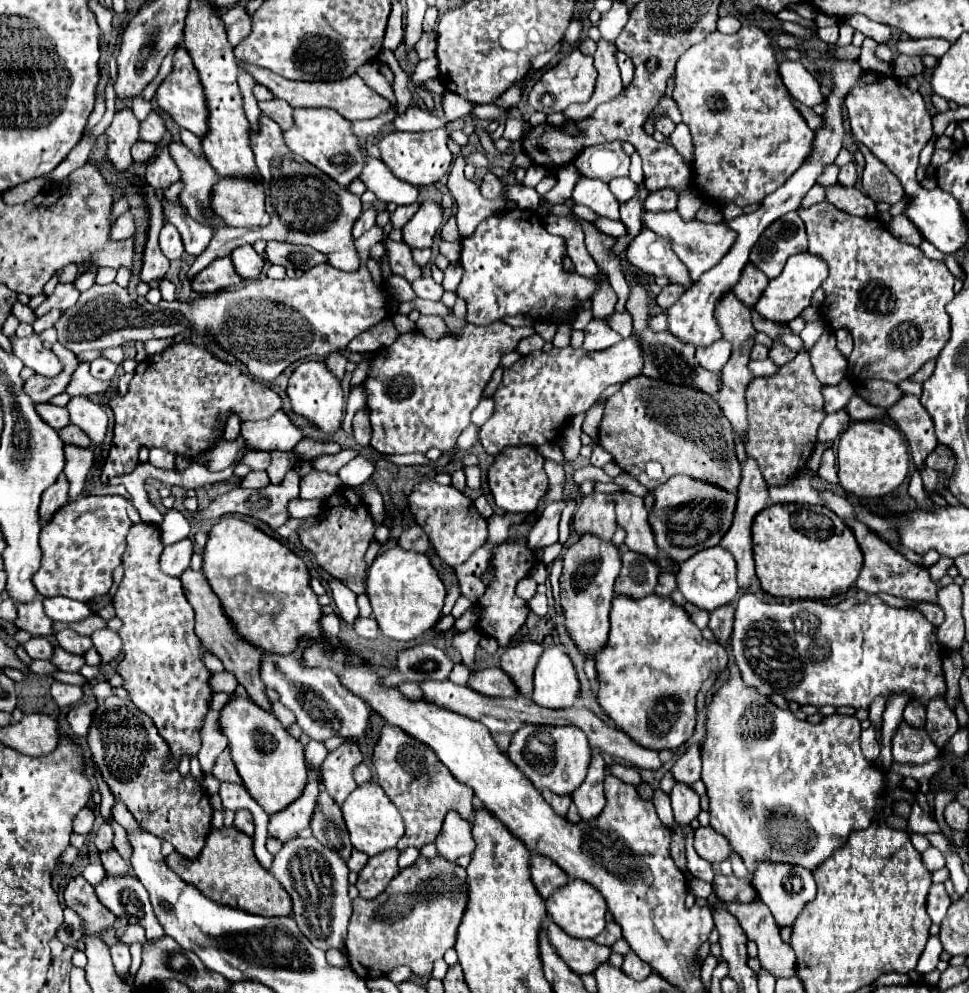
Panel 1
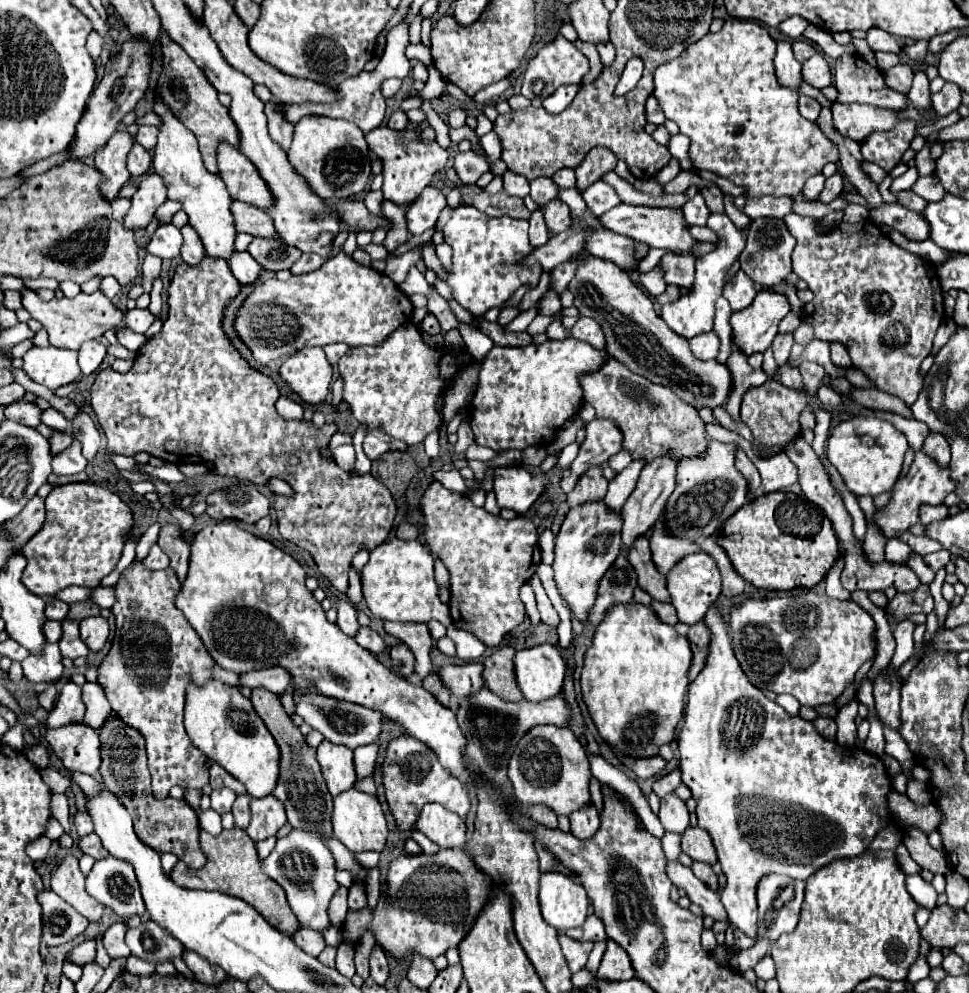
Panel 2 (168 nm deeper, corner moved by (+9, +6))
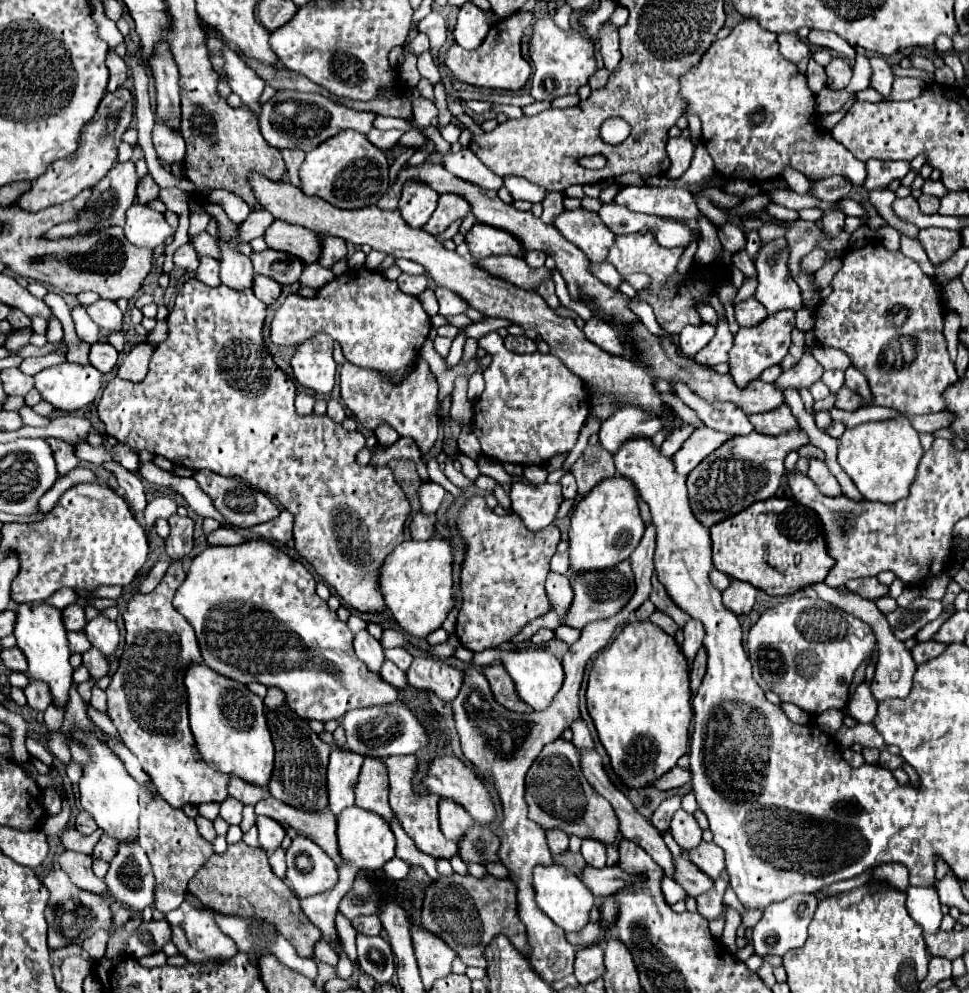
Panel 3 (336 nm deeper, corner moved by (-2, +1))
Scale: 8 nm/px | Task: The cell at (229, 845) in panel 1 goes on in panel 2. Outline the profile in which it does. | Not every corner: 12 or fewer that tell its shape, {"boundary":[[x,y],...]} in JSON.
{"boundary":[[244,829],[202,831],[202,869],[176,863],[174,883],[250,903],[290,935],[298,919],[258,867]]}

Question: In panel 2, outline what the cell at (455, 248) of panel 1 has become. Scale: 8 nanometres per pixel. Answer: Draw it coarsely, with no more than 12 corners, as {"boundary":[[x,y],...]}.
{"boundary":[[420,249],[388,255],[384,273],[396,285],[420,261]]}

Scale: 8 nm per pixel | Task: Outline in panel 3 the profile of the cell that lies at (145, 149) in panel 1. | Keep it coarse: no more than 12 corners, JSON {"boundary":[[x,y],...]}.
{"boundary":[[147,174],[137,186],[137,202],[149,204],[159,186]]}

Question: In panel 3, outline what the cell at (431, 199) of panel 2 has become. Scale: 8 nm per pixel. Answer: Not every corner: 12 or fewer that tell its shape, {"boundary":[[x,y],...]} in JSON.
{"boundary":[[441,194],[425,232],[439,236],[471,212],[459,194]]}

